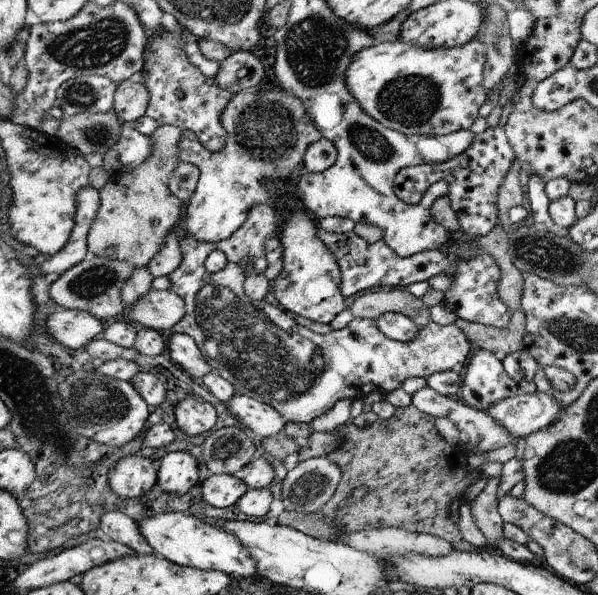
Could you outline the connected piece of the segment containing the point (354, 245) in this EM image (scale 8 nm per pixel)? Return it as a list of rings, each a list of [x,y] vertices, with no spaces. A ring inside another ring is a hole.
[[[320,228],[319,238],[331,248],[332,255],[335,255],[339,262],[343,276],[342,292],[348,297],[374,287],[406,289],[410,283],[429,281],[431,277],[439,275],[452,277],[457,271],[455,261],[442,250],[424,250],[404,257],[395,252],[383,239],[375,242],[367,241],[353,231],[337,234]]]

